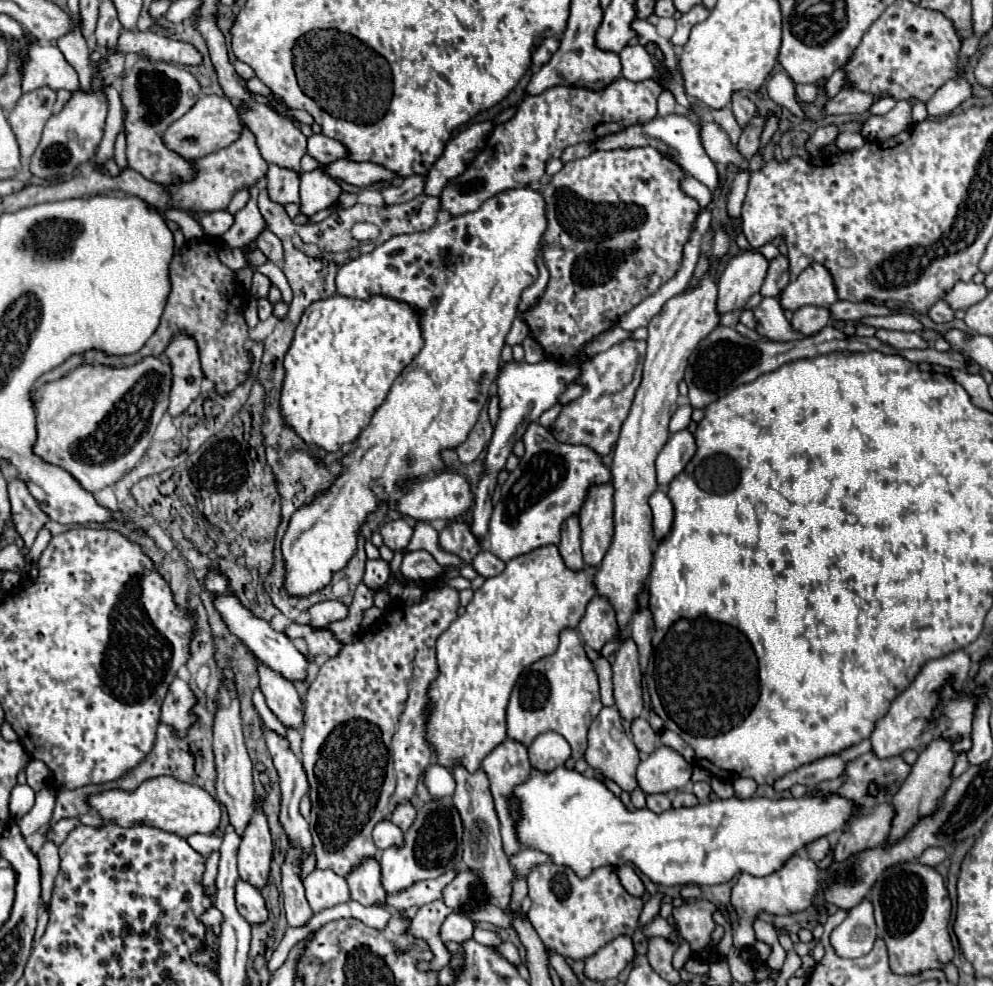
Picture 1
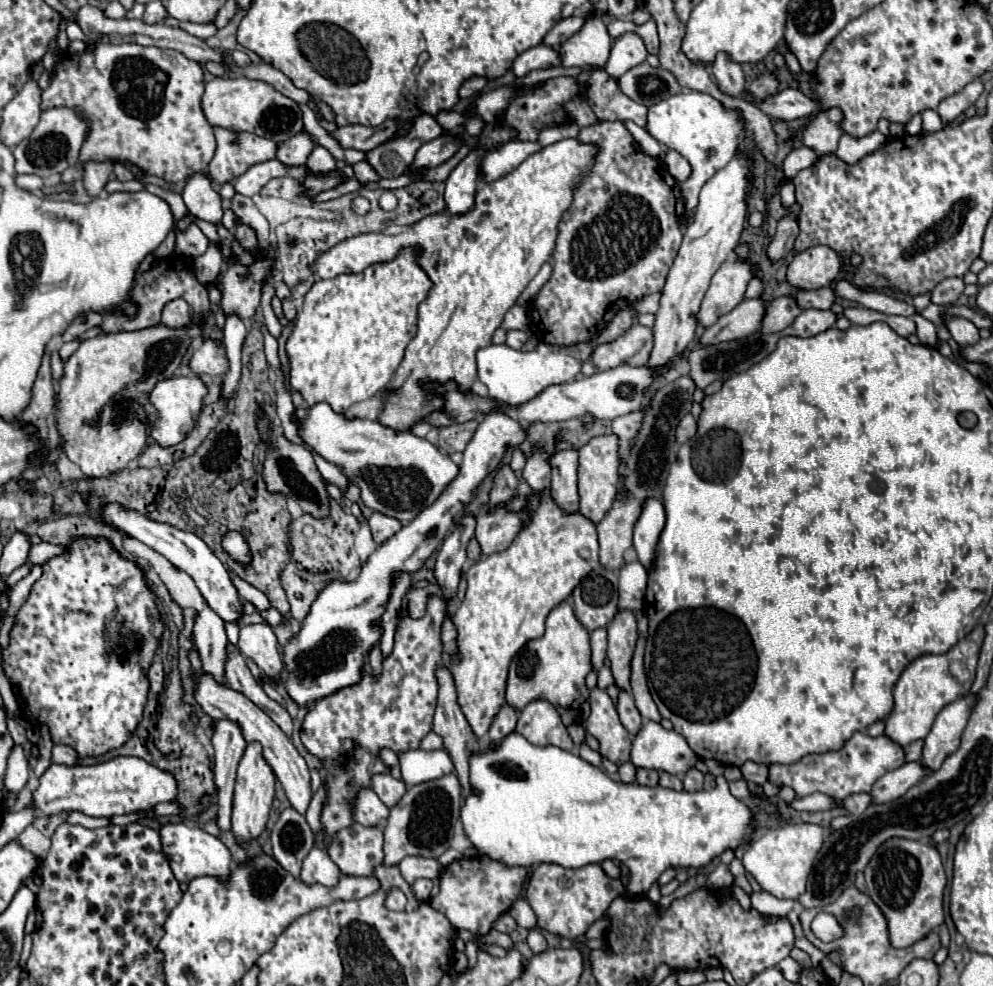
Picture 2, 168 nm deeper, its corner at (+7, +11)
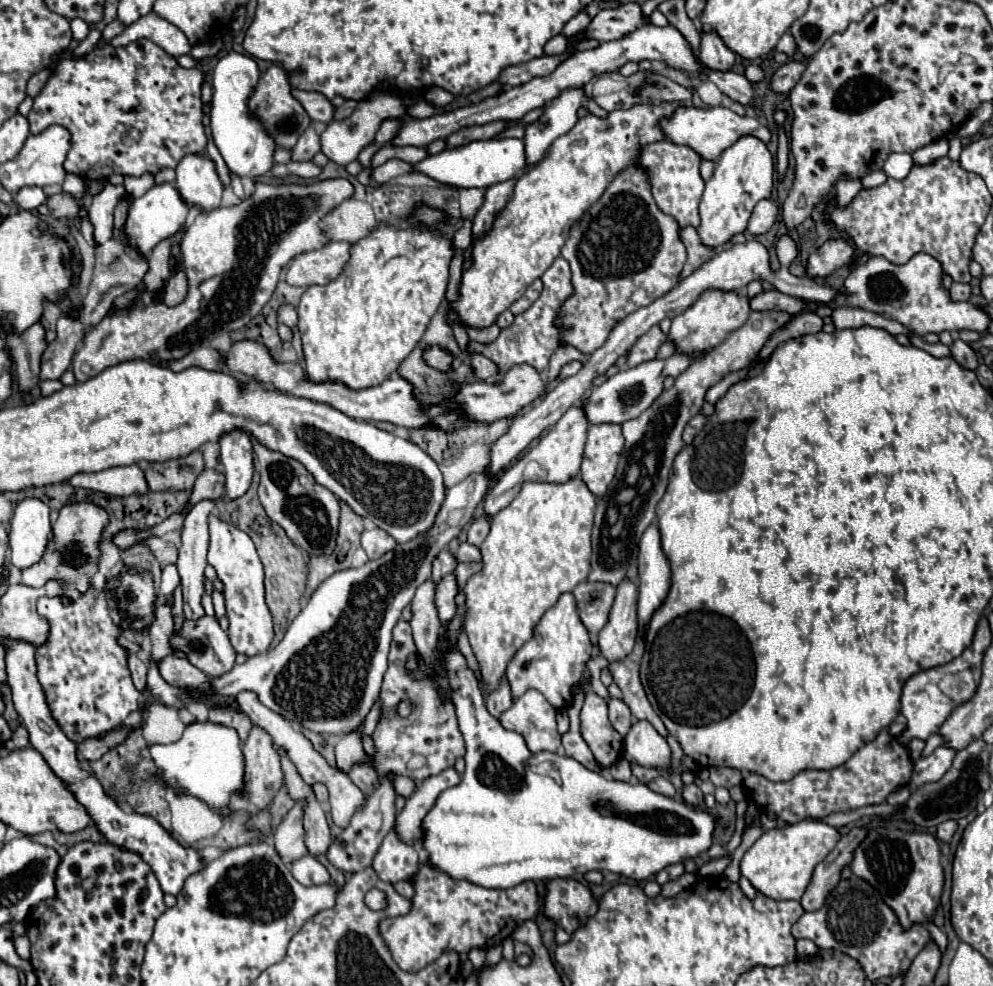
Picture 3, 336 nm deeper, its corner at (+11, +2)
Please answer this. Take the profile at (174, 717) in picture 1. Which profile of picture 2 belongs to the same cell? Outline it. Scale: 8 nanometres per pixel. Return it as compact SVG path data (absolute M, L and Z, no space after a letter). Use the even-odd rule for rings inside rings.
M156 658L154 664L148 670L148 678L150 678L150 692L158 694L158 690L162 690L162 682L164 682L164 670L162 670L162 660Z

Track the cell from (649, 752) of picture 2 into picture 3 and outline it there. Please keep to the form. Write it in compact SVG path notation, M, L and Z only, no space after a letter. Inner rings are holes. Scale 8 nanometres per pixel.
M636 721L624 737L622 757L644 767L670 767L670 747L648 721Z

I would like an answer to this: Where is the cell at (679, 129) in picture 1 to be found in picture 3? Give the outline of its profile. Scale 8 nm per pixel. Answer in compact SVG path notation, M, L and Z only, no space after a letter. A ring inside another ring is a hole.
M680 107L676 109L676 113L670 119L662 119L660 127L664 131L666 137L670 137L674 143L678 145L688 145L692 147L696 153L702 155L702 159L712 159L718 161L718 157L722 155L722 151L726 147L730 147L740 135L754 135L758 139L762 139L764 143L770 143L772 133L766 125L762 125L756 115L746 115L740 117L736 115L732 109L726 107L710 107L710 109L698 109L698 107Z

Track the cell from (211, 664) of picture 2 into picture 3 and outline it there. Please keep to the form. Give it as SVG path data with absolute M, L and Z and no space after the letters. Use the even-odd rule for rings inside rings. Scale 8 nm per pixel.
M210 499L198 501L186 515L184 527L182 527L182 545L178 549L178 571L184 587L184 615L188 619L198 619L204 615L204 609L200 605L202 593L204 593L204 569L206 569L206 551L208 551L208 515L216 511L216 503Z

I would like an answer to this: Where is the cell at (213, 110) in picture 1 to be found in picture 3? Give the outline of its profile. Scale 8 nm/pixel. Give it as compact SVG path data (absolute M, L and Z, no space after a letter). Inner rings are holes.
M272 65L258 81L256 91L250 99L250 107L256 111L256 115L264 121L266 131L274 137L278 147L288 147L292 149L302 131L310 125L310 117L306 115L306 109L298 99L292 97L292 87L290 87L290 73L282 65Z

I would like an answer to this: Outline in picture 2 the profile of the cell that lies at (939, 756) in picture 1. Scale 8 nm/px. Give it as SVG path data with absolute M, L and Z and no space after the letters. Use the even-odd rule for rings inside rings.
M968 694L942 708L942 712L934 720L930 734L924 738L920 758L922 766L926 766L928 770L938 770L938 766L942 766L942 762L958 748L974 702L976 698Z

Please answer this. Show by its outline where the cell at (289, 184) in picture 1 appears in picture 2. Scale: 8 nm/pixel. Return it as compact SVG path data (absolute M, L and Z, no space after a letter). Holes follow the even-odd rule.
M300 132L296 134L294 138L286 140L282 146L278 146L278 154L276 154L276 160L282 162L284 166L288 168L294 168L294 166L302 166L308 158L308 154L312 152L314 144L310 140L310 136L306 132Z

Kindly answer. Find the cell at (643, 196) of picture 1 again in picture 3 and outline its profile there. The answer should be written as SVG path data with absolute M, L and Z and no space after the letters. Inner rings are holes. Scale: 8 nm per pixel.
M632 165L614 177L604 195L570 229L570 237L562 247L562 257L570 263L574 285L574 295L562 305L560 311L560 323L566 327L562 339L566 345L590 355L590 351L602 347L606 335L610 335L618 321L636 309L650 305L654 299L666 295L666 291L680 283L680 273L686 263L686 247L680 239L678 223L670 215L664 215L654 203L642 167Z

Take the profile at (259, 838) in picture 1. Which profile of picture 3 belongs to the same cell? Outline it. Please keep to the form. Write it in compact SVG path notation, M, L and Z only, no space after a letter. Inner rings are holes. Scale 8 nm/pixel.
M258 725L252 727L244 743L244 759L246 759L244 797L252 801L258 809L262 809L274 799L284 781L280 769L280 755L274 749L274 741L270 739L268 731L264 731Z

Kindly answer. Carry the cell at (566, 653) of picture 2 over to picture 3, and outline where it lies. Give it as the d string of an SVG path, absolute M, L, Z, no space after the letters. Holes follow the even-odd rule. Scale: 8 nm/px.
M562 593L536 623L532 639L526 641L508 663L506 679L512 687L512 697L520 697L526 689L536 689L542 695L548 695L548 703L552 707L566 709L572 701L572 691L584 673L584 663L590 659L590 653L590 635L576 613L574 595Z

